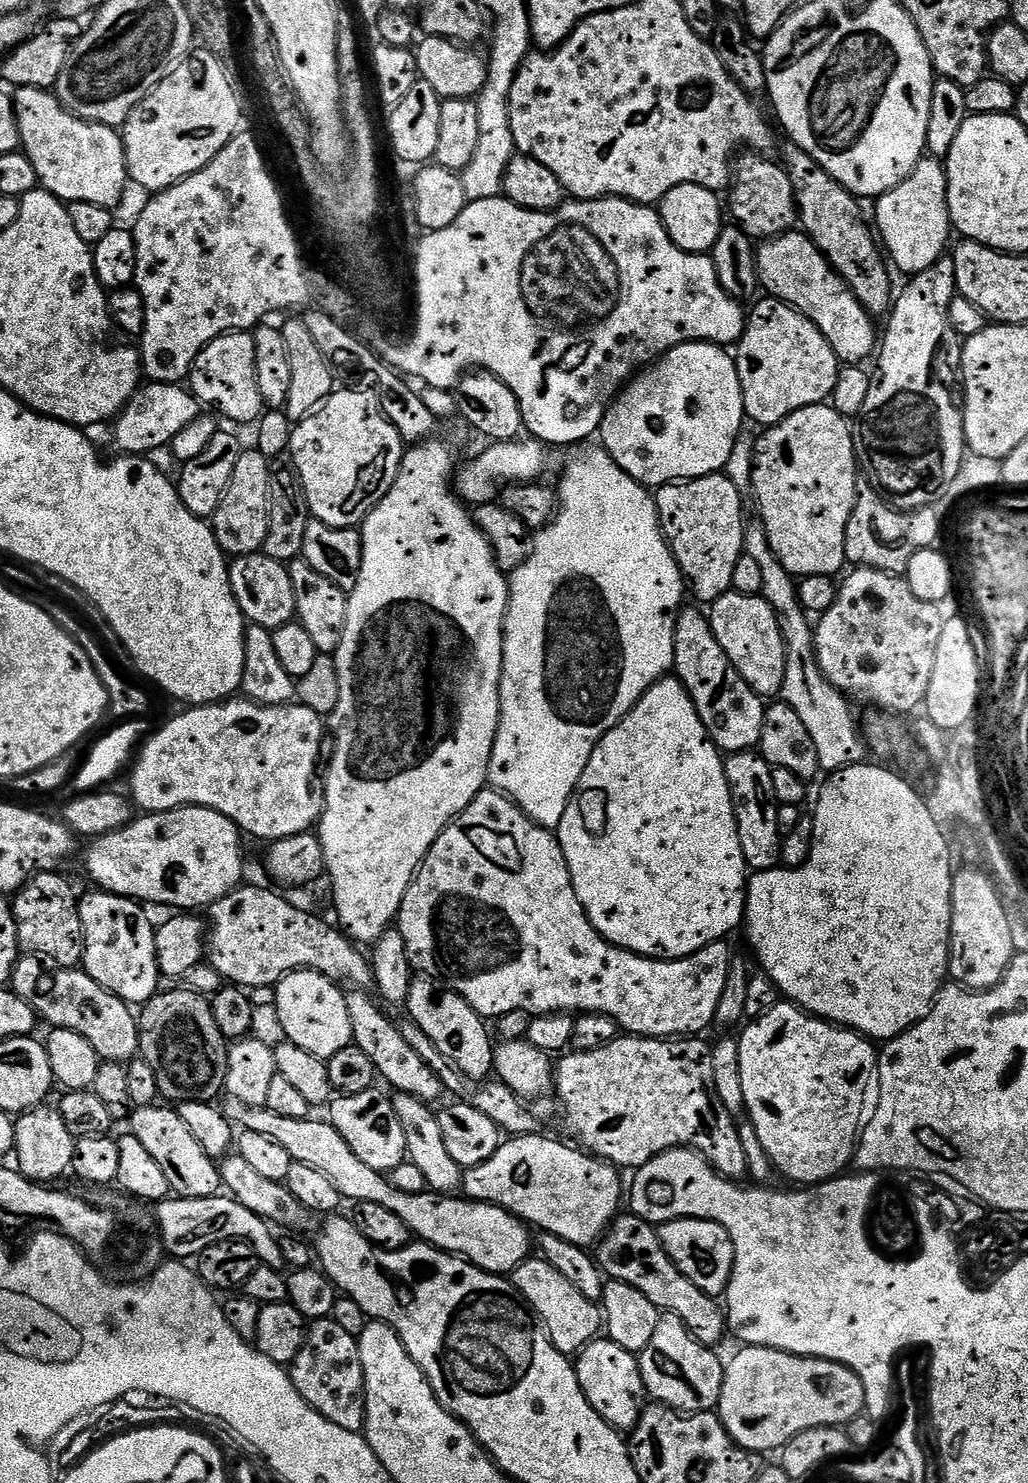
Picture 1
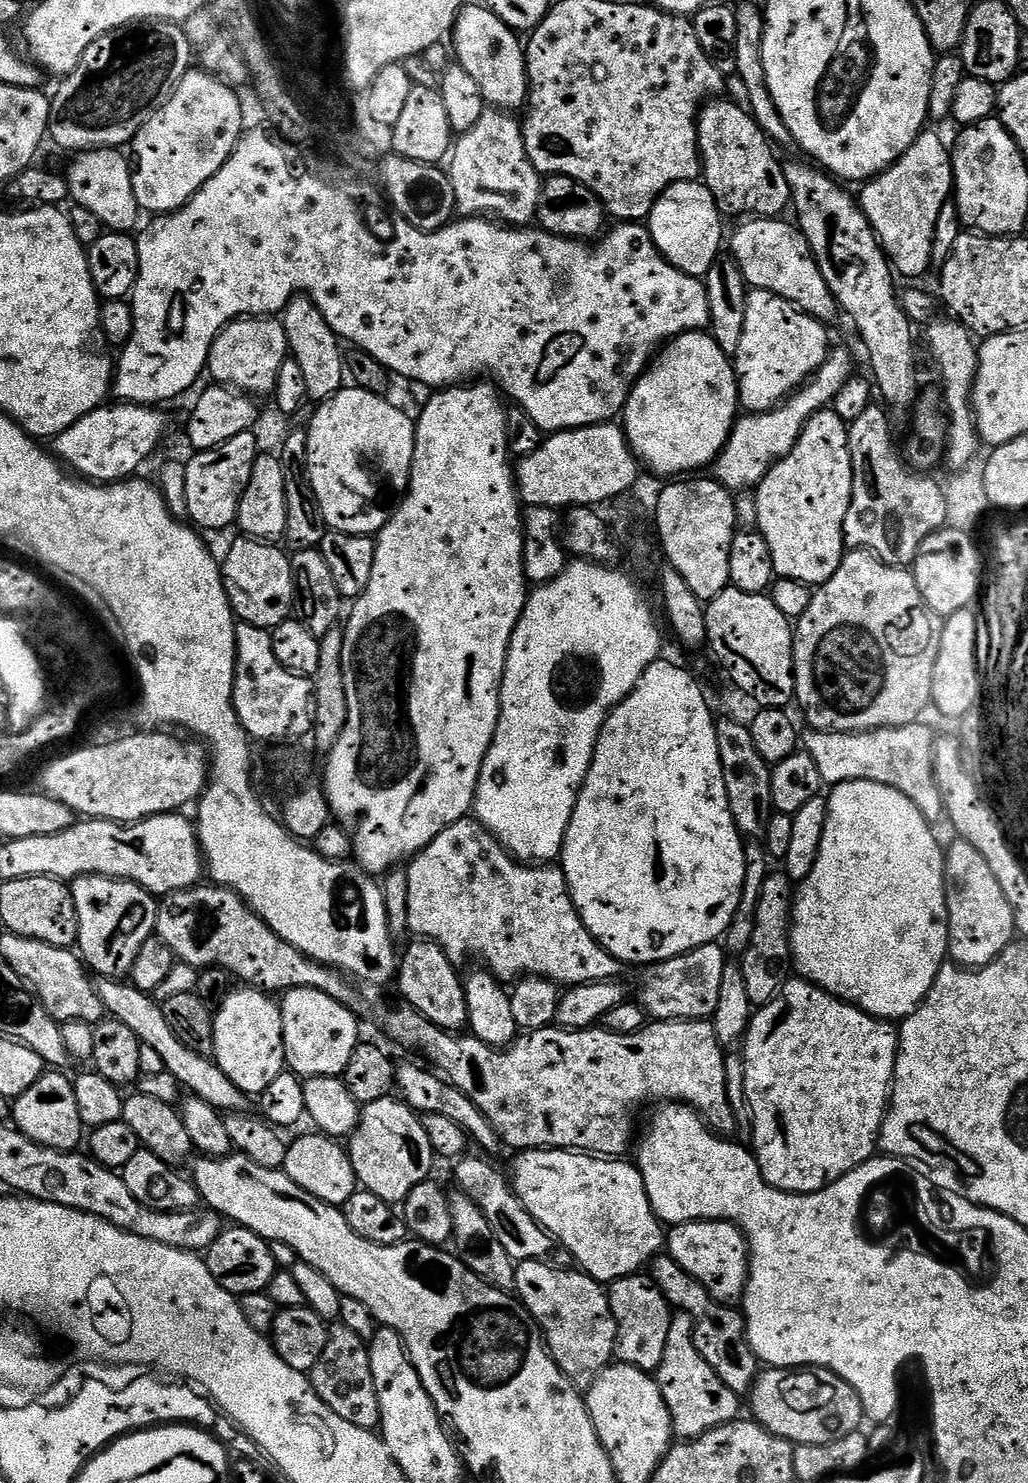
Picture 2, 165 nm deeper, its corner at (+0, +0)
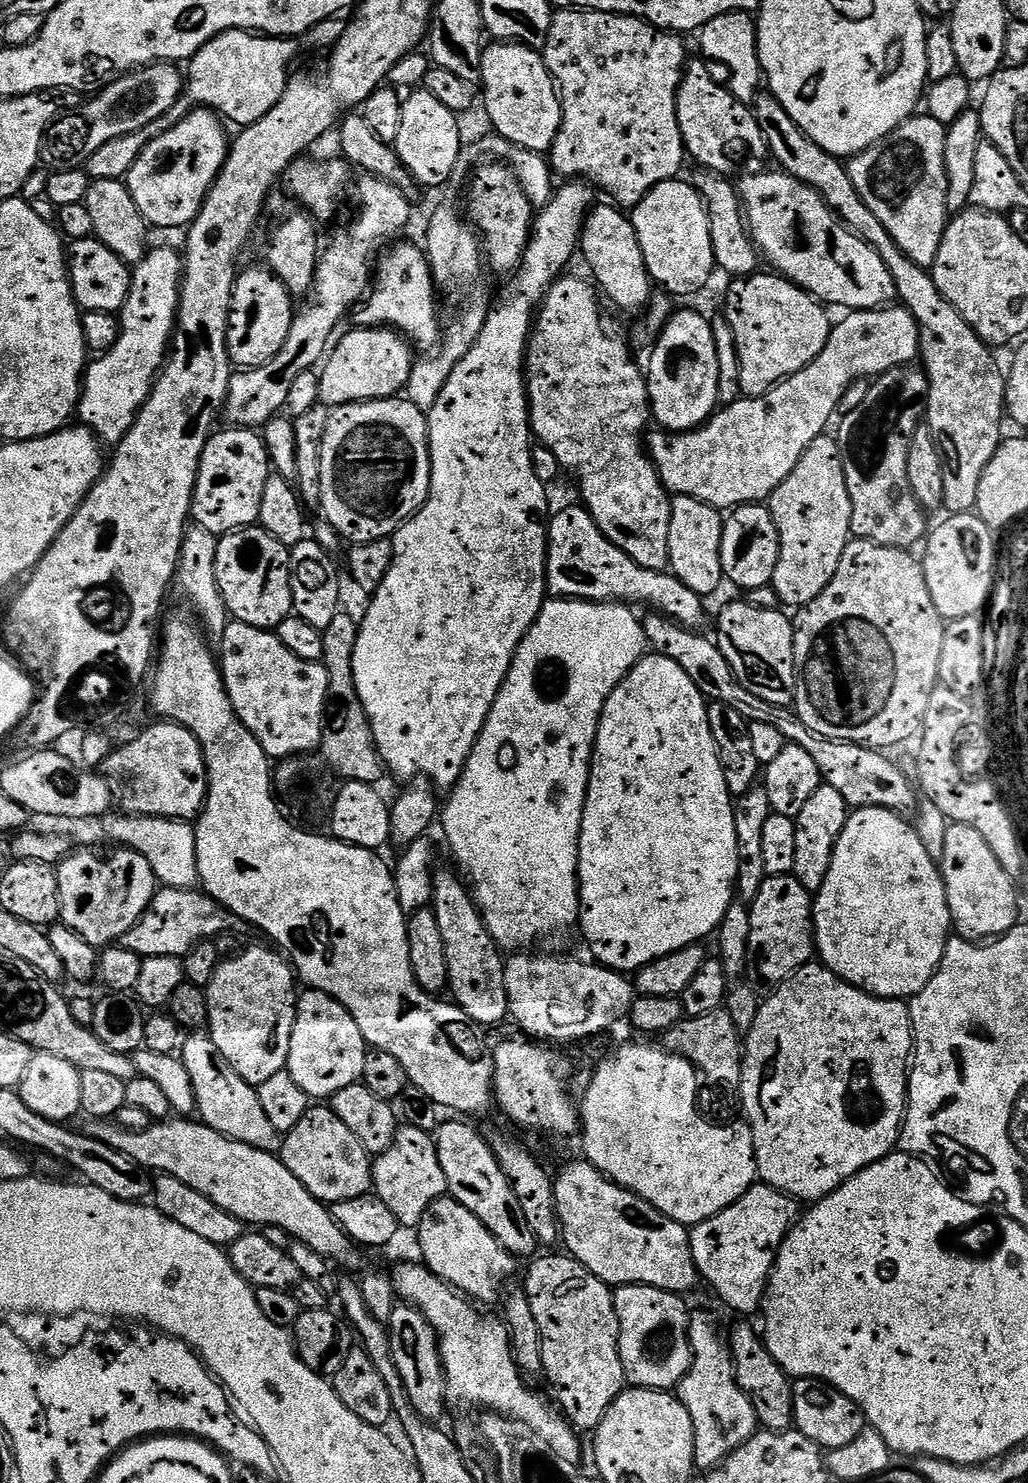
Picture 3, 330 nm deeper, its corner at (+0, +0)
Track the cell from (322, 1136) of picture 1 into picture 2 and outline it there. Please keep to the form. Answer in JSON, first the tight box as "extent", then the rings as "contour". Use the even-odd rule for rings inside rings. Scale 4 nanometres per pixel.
{"extent":[95,978,250,1114],"contour":[[[100,978],[95,981],[95,985],[98,998],[102,998],[105,1013],[111,1019],[130,1026],[130,1030],[138,1034],[141,1044],[158,1050],[164,1063],[164,1070],[174,1074],[174,1078],[178,1078],[181,1089],[210,1102],[210,1106],[220,1109],[224,1114],[240,1114],[247,1109],[244,1107],[250,1104],[250,1097],[242,1090],[238,1090],[238,1086],[234,1086],[234,1082],[230,1082],[226,1074],[222,1074],[215,1059],[182,1042],[182,1038],[170,1026],[163,1007],[159,1003],[155,1004],[152,1001],[155,999],[149,993],[133,988],[131,983],[120,978]]]}

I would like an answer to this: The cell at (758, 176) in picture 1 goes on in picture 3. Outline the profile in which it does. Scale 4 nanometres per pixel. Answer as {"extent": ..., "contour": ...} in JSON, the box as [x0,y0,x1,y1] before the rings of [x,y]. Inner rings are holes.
{"extent":[676,59,768,178],"contour":[[[703,59],[700,60],[693,64],[691,61],[685,67],[684,77],[680,80],[680,89],[676,95],[678,126],[687,155],[691,159],[693,156],[700,163],[701,169],[732,178],[743,164],[752,164],[763,156],[767,157],[768,143],[758,126],[755,111],[734,98],[734,94],[721,81],[719,84],[712,77],[713,69]]]}

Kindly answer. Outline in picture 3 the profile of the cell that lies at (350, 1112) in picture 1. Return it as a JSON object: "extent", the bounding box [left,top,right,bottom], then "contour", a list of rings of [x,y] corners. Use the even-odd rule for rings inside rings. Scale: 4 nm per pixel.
{"extent":[372,1127,448,1229],"contour":[[[397,1127],[392,1145],[373,1159],[372,1186],[375,1196],[386,1202],[387,1208],[394,1213],[401,1229],[419,1229],[422,1214],[426,1214],[432,1203],[448,1191],[446,1174],[442,1174],[442,1166],[438,1162],[435,1139],[422,1130]]]}

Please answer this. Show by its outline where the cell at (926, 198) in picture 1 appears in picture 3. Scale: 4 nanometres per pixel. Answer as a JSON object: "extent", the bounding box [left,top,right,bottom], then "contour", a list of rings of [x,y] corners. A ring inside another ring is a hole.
{"extent":[846,114,950,269],"contour":[[[917,114],[846,164],[854,190],[870,206],[874,218],[886,226],[886,234],[894,238],[898,250],[926,269],[931,269],[934,258],[938,258],[938,246],[950,219],[944,165],[945,131],[945,124],[933,116]]]}

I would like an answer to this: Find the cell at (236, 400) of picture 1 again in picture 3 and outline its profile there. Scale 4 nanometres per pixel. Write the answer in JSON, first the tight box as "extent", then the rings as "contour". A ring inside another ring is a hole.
{"extent":[226,267,294,370],"contour":[[[263,267],[252,268],[249,272],[241,271],[236,278],[236,286],[232,289],[232,309],[228,315],[228,333],[226,346],[228,357],[237,369],[247,370],[260,368],[286,342],[286,334],[290,334],[294,315],[293,297],[288,295],[284,284],[271,271]]]}

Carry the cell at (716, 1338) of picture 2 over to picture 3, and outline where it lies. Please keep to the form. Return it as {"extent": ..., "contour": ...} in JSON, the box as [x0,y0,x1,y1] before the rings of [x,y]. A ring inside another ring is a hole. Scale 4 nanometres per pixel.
{"extent":[730,1322,794,1432],"contour":[[[740,1322],[730,1335],[732,1349],[732,1365],[736,1381],[741,1390],[750,1398],[754,1406],[759,1427],[765,1432],[787,1432],[794,1424],[794,1402],[792,1401],[792,1384],[790,1377],[770,1354],[770,1350],[762,1339],[761,1333],[756,1332],[748,1322]]]}

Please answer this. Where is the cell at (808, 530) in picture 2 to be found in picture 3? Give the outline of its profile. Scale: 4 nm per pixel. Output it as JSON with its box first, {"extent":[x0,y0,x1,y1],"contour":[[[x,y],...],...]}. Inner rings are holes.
{"extent":[766,434,853,610],"contour":[[[825,434],[810,442],[798,466],[794,466],[794,470],[780,483],[778,490],[774,490],[774,494],[768,497],[766,507],[772,513],[780,539],[778,566],[774,570],[770,586],[778,594],[781,605],[789,604],[792,610],[799,610],[814,602],[814,598],[818,598],[818,594],[822,594],[822,590],[830,586],[834,570],[838,570],[838,562],[842,562],[842,550],[846,550],[848,541],[853,539],[850,490],[846,486],[840,445],[831,435]]]}

